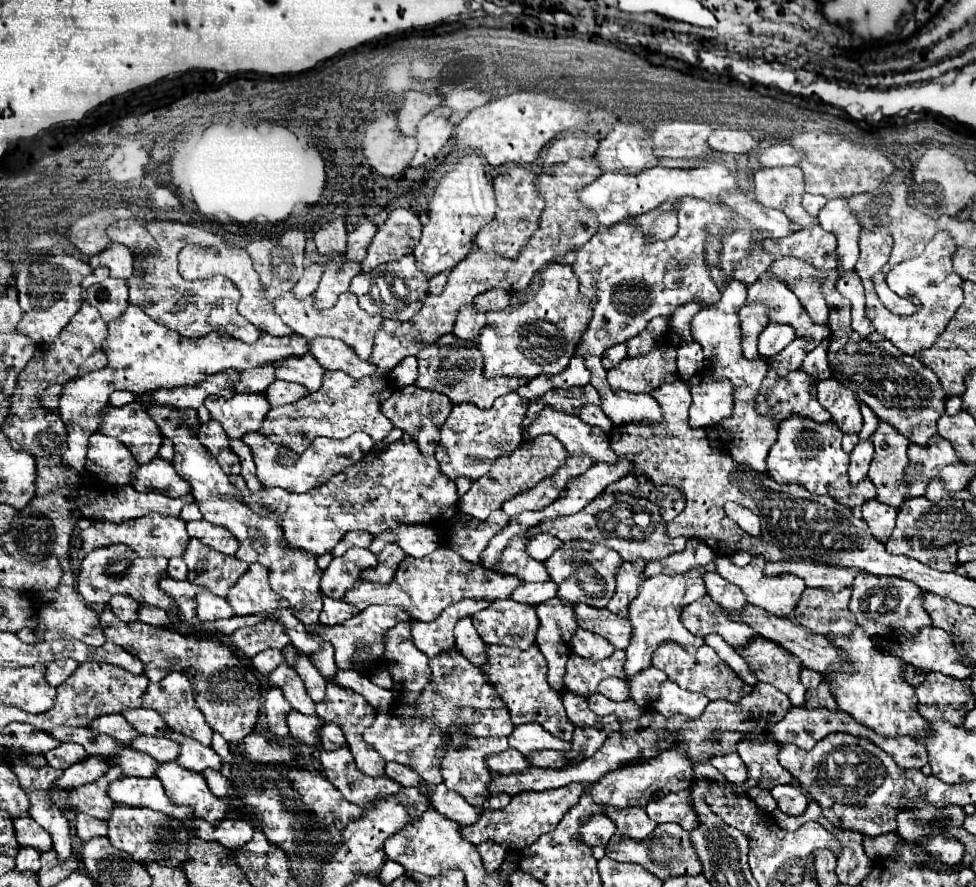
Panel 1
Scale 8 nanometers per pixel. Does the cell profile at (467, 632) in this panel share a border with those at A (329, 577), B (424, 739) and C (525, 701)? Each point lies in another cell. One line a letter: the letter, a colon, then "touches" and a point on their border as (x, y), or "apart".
A: apart
B: touches (466, 657)
C: touches (486, 657)

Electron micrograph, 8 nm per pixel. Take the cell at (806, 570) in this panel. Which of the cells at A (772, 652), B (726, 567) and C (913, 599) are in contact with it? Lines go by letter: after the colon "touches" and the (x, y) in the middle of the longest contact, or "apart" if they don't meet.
A: apart
B: touches (783, 575)
C: touches (854, 579)

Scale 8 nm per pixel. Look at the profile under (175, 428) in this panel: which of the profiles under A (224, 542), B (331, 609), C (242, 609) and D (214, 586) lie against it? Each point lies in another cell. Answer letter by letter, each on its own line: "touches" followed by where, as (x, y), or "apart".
A: touches (227, 529)
B: touches (321, 608)
C: touches (269, 582)
D: touches (241, 559)

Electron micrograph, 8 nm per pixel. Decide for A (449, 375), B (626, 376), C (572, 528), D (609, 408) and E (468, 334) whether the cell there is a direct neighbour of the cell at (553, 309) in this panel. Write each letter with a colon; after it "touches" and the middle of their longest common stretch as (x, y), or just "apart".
A: touches (495, 376)
B: apart
C: apart
D: touches (590, 306)
E: touches (481, 328)

